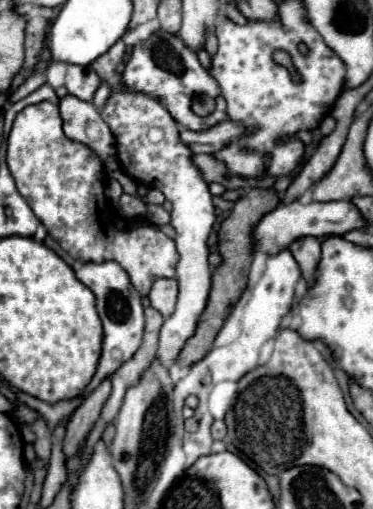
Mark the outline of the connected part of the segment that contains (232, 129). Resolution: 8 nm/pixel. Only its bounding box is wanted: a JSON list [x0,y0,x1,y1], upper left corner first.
[179,121,245,153]

